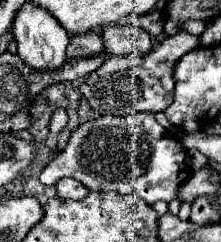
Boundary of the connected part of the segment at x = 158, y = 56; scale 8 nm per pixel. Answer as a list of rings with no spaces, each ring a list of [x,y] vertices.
[[[181,32],[179,36],[165,38],[147,56],[141,54],[109,56],[95,72],[85,76],[79,90],[89,100],[91,108],[99,114],[105,112],[111,116],[125,116],[133,112],[163,112],[171,104],[175,62],[197,46],[199,46],[199,36]]]

